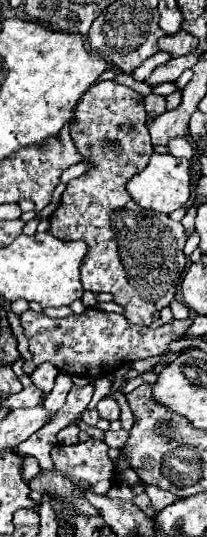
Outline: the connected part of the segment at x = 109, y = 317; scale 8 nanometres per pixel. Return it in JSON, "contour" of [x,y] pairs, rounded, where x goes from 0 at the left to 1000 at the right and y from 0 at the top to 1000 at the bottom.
{"contour":[[[140,575],[92,594],[101,594],[111,620],[140,631],[150,669],[111,676],[111,691],[130,698],[150,698],[179,680],[237,672],[333,698],[411,698],[420,706],[517,702],[565,683],[623,672],[807,657],[816,639],[884,631],[923,601],[923,594],[894,594],[894,598],[836,598],[787,609],[729,613],[729,609],[604,601],[594,587],[507,583],[478,575],[411,575],[391,587],[343,587],[314,594],[246,594],[217,583],[169,583]]]}

